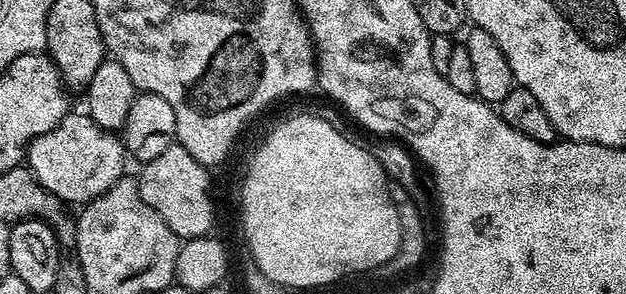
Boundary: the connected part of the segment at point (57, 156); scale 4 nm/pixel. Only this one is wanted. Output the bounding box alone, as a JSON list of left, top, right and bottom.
[26,111,126,203]

